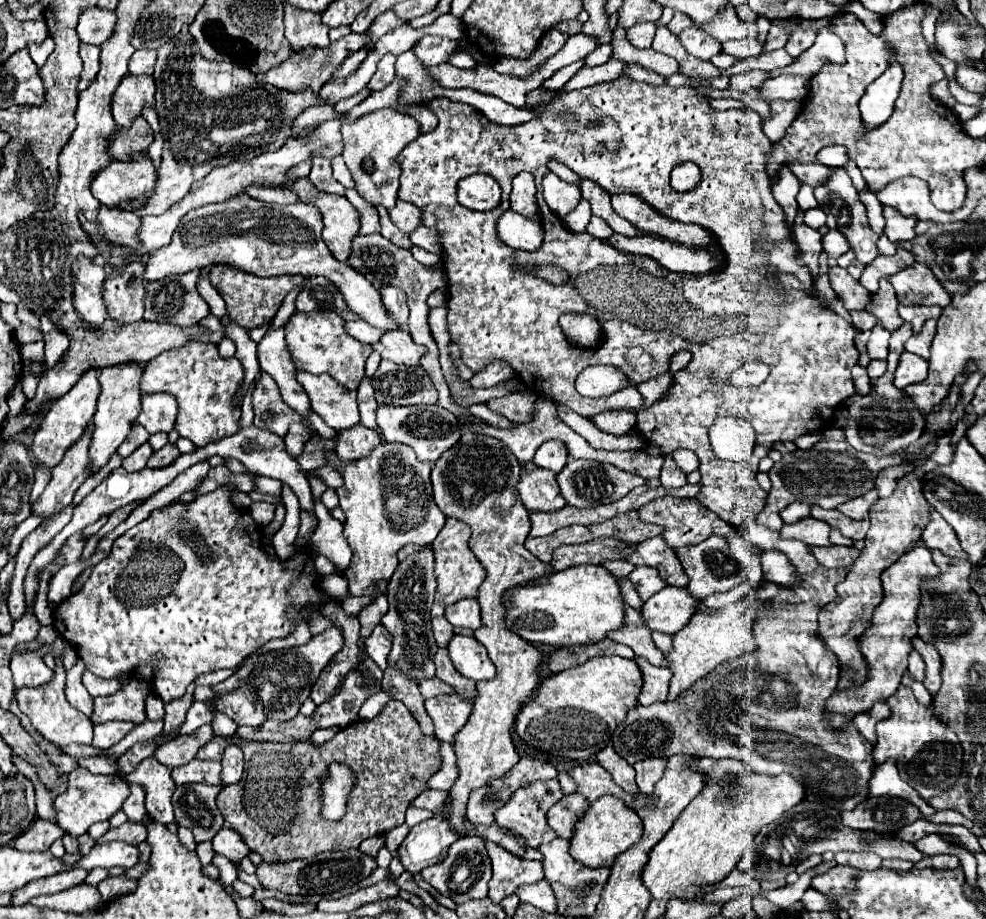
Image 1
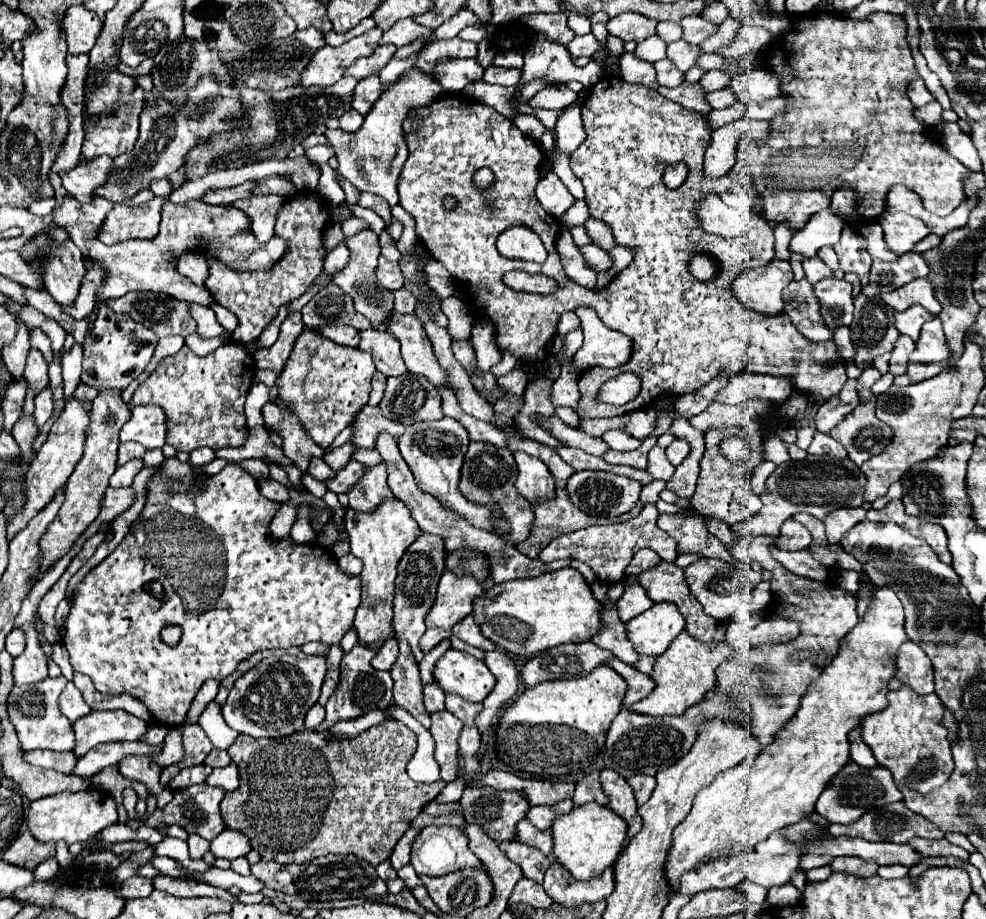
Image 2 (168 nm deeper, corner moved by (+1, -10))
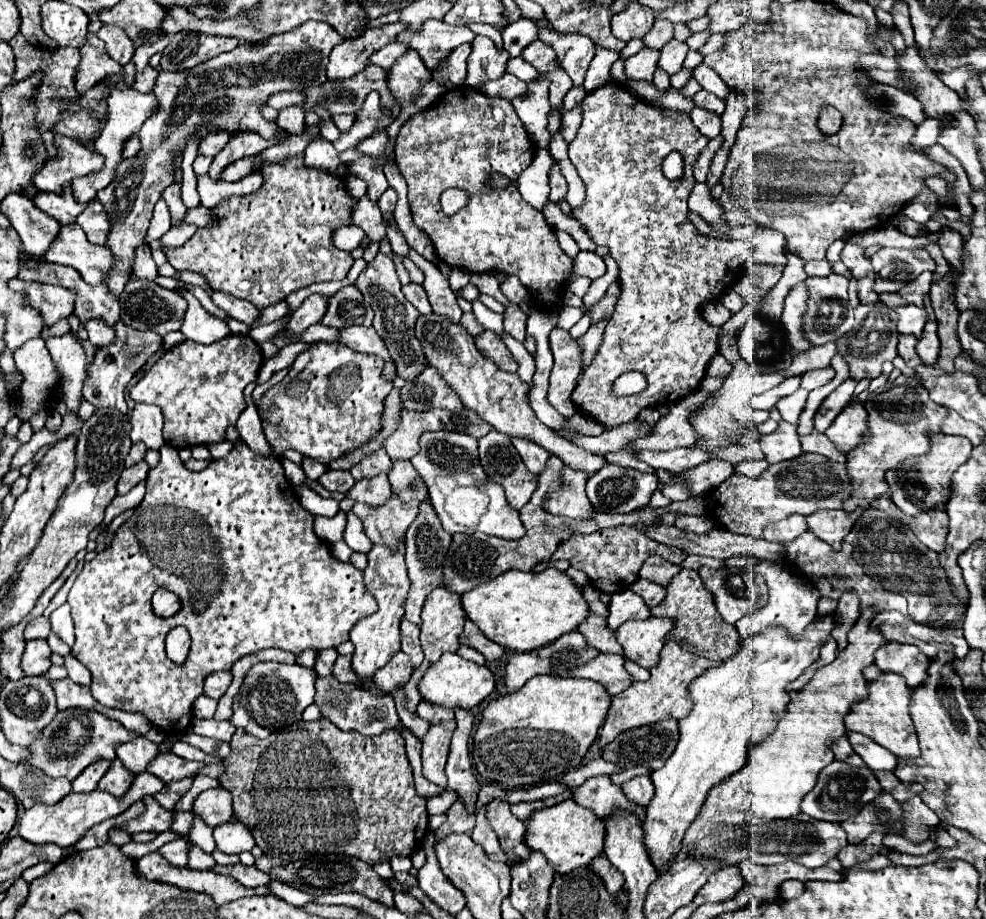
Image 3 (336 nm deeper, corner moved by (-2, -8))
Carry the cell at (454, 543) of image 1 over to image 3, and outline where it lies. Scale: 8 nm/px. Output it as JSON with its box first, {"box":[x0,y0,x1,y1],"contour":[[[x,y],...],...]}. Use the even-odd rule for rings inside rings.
{"box":[420,587,466,663],"contour":[[[448,587],[434,589],[422,609],[422,627],[420,627],[420,643],[424,649],[424,657],[434,663],[442,653],[458,651],[460,633],[466,623],[466,613],[462,611],[462,597],[452,593]]]}

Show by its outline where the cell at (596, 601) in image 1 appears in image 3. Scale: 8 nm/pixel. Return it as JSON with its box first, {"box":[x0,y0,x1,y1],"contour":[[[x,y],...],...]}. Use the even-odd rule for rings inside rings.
{"box":[462,567,588,653],"contour":[[[554,567],[540,573],[506,571],[464,593],[462,605],[468,619],[474,621],[490,641],[518,653],[550,645],[564,633],[576,631],[580,621],[588,617],[588,603],[580,587],[564,571]]]}

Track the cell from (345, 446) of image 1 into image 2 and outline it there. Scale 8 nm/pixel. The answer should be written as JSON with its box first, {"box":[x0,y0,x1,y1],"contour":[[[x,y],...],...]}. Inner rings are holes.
{"box":[347,467,395,513],"contour":[[[367,467],[367,473],[361,477],[361,483],[357,483],[357,487],[353,487],[353,491],[349,491],[347,495],[349,507],[363,513],[371,513],[385,499],[393,499],[395,495],[387,485],[387,467]]]}

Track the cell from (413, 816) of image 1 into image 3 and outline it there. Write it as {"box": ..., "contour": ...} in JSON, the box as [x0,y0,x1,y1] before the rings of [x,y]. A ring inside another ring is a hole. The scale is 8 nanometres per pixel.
{"box":[436,801,476,837],"contour":[[[456,801],[448,813],[446,813],[446,821],[444,825],[436,831],[436,837],[444,837],[448,833],[470,833],[472,825],[476,821],[476,811],[468,813],[468,809],[464,809],[462,801]]]}

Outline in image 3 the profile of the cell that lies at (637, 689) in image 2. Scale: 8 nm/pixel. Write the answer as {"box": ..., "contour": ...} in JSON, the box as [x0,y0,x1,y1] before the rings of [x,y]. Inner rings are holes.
{"box":[570,653,634,695],"contour":[[[600,653],[586,665],[574,669],[570,675],[604,683],[608,687],[610,695],[622,693],[624,689],[628,689],[634,683],[632,675],[624,669],[624,657],[612,655],[612,653]]]}

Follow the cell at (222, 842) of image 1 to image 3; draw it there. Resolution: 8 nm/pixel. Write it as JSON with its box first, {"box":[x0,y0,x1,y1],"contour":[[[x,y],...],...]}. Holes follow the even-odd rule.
{"box":[214,819,254,853],"contour":[[[236,819],[218,825],[214,829],[214,841],[216,841],[216,849],[220,849],[222,853],[244,853],[254,847],[254,837],[250,829]]]}

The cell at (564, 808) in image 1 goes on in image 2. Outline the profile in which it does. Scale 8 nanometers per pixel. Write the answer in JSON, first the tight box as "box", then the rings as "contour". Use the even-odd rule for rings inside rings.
{"box":[525,799,573,831],"contour":[[[565,799],[565,801],[559,801],[555,805],[537,805],[537,807],[529,807],[525,817],[541,831],[549,831],[549,823],[561,815],[561,813],[569,813],[569,809],[573,809],[573,803],[571,799]]]}

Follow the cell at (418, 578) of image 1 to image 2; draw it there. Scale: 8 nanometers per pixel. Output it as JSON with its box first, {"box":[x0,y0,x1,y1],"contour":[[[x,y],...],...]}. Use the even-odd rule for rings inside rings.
{"box":[395,531,445,659],"contour":[[[421,531],[417,541],[409,545],[405,555],[399,561],[397,567],[397,581],[395,581],[395,637],[403,637],[413,647],[415,659],[423,659],[423,651],[419,651],[419,639],[425,633],[425,615],[429,607],[433,607],[437,583],[445,571],[445,545],[439,535],[431,535]]]}

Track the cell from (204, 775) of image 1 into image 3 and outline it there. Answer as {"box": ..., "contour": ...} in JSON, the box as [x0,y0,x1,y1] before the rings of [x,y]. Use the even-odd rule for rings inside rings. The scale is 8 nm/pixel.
{"box":[148,753,204,783],"contour":[[[158,753],[158,757],[152,761],[152,765],[148,767],[150,773],[154,773],[156,777],[160,777],[162,781],[170,783],[170,781],[180,781],[184,777],[194,779],[198,769],[202,769],[204,763],[196,763],[196,761],[184,761],[174,753],[162,755]]]}

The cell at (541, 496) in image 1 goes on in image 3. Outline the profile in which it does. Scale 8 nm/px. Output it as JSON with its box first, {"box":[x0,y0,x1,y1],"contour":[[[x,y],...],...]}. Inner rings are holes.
{"box":[512,439,548,475],"contour":[[[512,439],[512,445],[518,449],[524,465],[530,469],[532,475],[540,475],[544,471],[548,453],[542,447],[538,447],[536,443],[532,443],[528,439]]]}

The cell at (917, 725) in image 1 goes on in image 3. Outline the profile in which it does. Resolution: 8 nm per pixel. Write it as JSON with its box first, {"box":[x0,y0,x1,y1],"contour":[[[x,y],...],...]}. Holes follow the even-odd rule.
{"box":[844,673,920,759],"contour":[[[884,673],[880,679],[870,681],[868,699],[856,703],[850,709],[850,713],[844,719],[846,727],[850,731],[856,731],[856,733],[870,737],[872,741],[876,741],[878,745],[882,745],[884,749],[894,753],[898,759],[920,757],[916,731],[914,731],[914,725],[912,725],[912,717],[908,713],[910,699],[912,699],[912,687],[908,687],[902,677],[894,675],[894,673]]]}

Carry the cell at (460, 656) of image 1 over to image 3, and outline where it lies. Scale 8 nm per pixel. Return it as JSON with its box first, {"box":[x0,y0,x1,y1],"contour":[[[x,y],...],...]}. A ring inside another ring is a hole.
{"box":[418,653,494,709],"contour":[[[444,653],[436,663],[430,665],[430,669],[426,671],[418,687],[420,687],[422,699],[428,699],[432,703],[438,703],[450,709],[454,707],[472,709],[494,691],[494,675],[486,665],[476,665],[474,661],[462,659],[458,653]]]}

